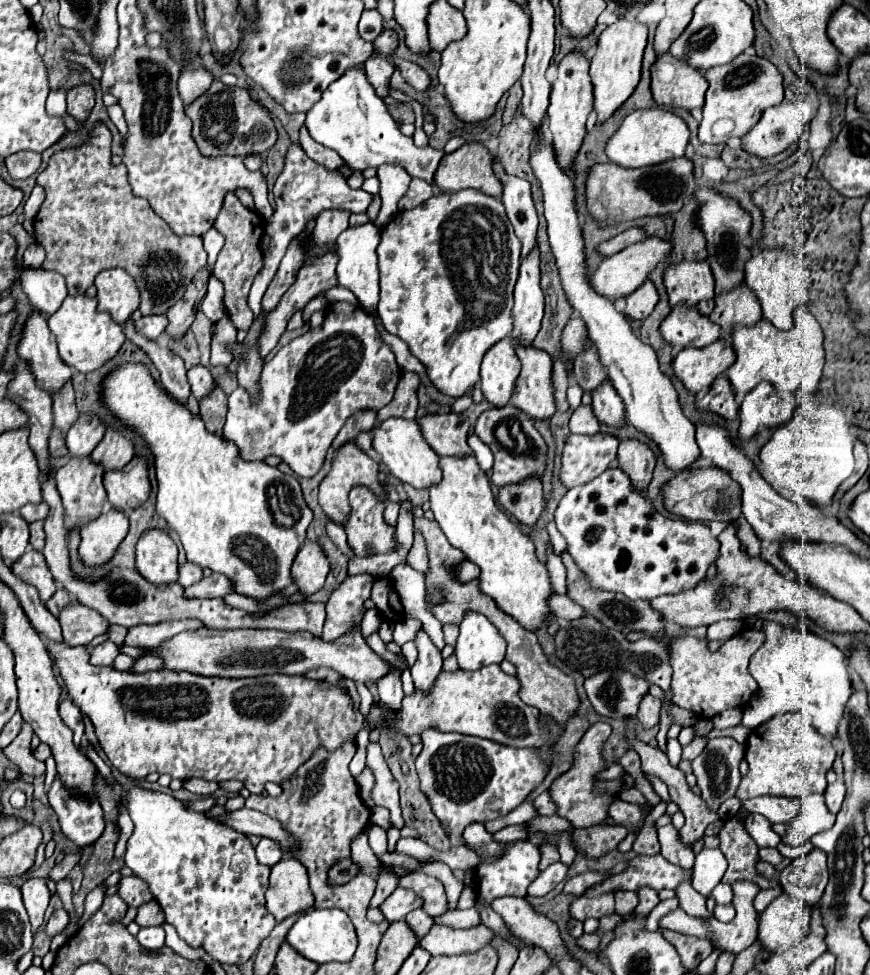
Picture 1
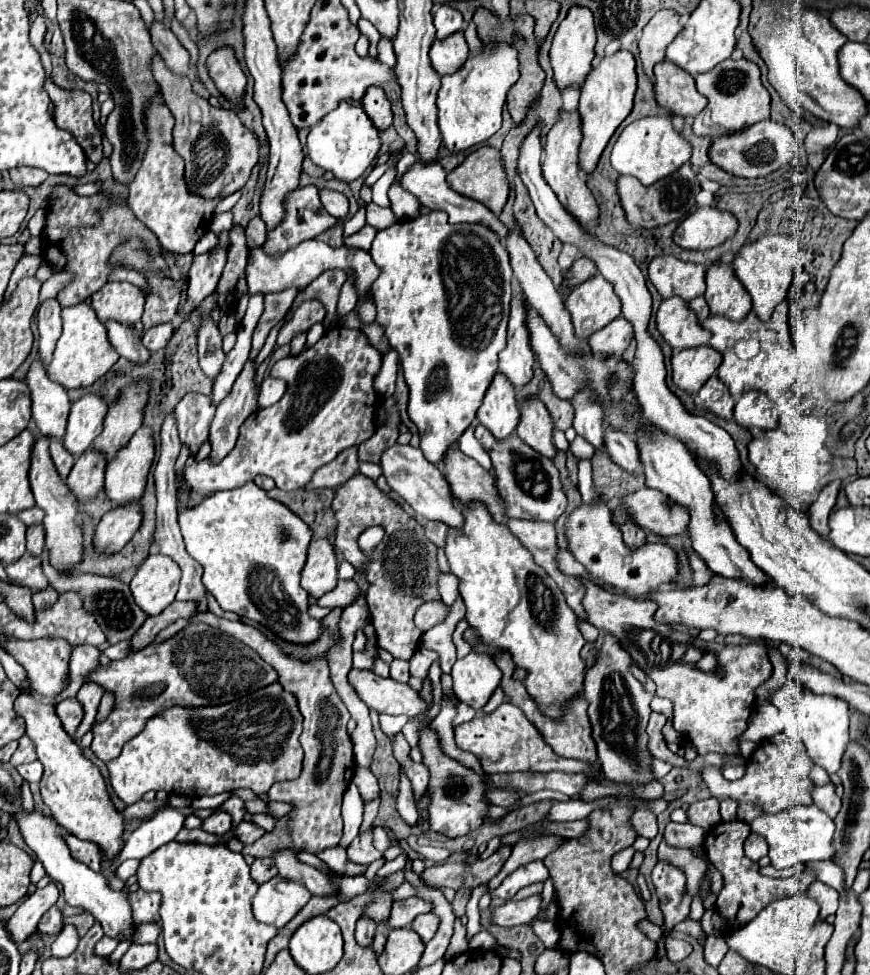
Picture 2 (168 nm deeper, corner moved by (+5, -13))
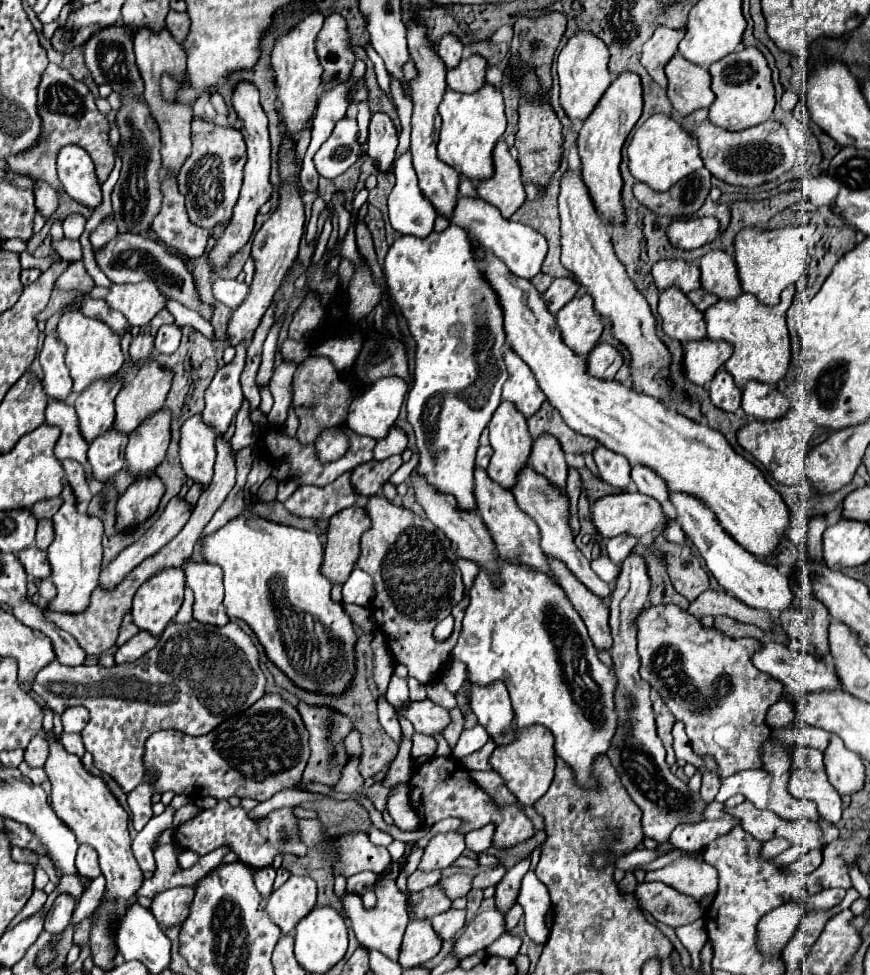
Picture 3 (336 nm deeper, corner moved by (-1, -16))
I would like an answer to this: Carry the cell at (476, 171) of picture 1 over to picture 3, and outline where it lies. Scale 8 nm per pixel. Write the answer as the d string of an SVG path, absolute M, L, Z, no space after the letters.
M499 142L495 146L493 160L495 160L495 176L479 182L477 192L485 202L497 206L503 218L511 218L525 202L525 188L521 184L519 162L509 154L505 142Z

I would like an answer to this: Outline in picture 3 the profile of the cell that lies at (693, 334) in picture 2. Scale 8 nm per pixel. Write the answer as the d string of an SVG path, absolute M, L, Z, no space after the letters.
M669 288L659 296L659 314L663 318L663 332L681 344L705 338L705 318L693 308L693 302L679 290Z

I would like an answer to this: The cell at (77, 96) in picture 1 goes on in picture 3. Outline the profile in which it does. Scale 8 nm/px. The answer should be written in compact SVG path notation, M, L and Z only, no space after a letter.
M49 64L45 72L41 74L41 82L37 90L39 90L37 102L39 102L39 112L41 112L41 122L43 122L41 140L29 152L23 152L21 156L7 156L5 158L7 166L13 168L15 172L25 172L33 176L35 180L43 180L51 184L57 192L63 192L63 186L59 184L59 178L55 176L57 152L61 146L77 144L83 150L87 150L87 154L91 156L95 164L97 180L99 184L103 184L115 166L115 148L109 142L109 128L111 128L109 120L105 114L97 110L95 98L89 92L89 88L83 82L75 80L65 68L57 64Z

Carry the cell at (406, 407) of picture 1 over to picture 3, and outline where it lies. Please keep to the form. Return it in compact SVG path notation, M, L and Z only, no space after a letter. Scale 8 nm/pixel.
M391 456L383 462L365 462L359 468L355 468L355 472L351 474L351 486L353 490L363 496L363 498L371 498L375 496L381 486L385 482L389 482L389 478L393 476L393 472L403 464L401 456Z

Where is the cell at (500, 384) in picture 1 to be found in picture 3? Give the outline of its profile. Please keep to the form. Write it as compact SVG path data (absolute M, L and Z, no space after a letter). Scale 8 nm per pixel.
M501 402L489 422L489 440L491 440L491 446L495 452L493 452L489 468L485 472L489 474L491 480L501 484L505 490L511 490L513 484L517 482L515 480L517 474L521 472L521 468L525 468L529 454L531 454L531 446L533 446L533 438L527 430L525 416L521 416L521 412L517 412L517 408L513 404Z

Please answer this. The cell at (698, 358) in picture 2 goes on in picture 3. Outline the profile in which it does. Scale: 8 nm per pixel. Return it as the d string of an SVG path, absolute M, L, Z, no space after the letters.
M691 340L683 344L687 378L699 386L707 384L715 372L729 360L733 346L725 340Z

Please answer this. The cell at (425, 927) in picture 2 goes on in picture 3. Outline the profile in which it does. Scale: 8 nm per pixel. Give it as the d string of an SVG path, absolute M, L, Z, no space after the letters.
M451 908L451 910L447 910L447 912L443 912L443 914L435 916L435 918L431 918L431 922L433 922L435 932L443 940L451 940L463 928L463 924L465 924L465 910Z

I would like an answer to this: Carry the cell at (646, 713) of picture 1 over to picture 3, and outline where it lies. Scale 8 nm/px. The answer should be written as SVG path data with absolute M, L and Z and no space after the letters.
M661 714L655 718L657 720L657 732L659 732L659 738L667 750L667 762L673 766L675 764L675 752L673 752L673 736L671 736L671 730L673 730L673 724L675 724L675 718L673 714Z

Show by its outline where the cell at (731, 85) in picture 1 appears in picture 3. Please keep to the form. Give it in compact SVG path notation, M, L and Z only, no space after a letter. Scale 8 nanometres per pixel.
M745 46L743 50L735 50L725 56L725 60L717 60L717 64L709 68L709 72L713 76L715 92L715 100L709 106L709 118L713 124L737 132L767 122L767 118L773 114L775 90L771 84L771 70L767 66L767 60L757 48Z

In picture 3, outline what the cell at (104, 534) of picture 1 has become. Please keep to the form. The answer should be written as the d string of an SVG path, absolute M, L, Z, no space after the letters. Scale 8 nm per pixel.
M157 474L133 480L133 484L117 502L117 528L129 530L145 522L157 510L163 494L165 486Z

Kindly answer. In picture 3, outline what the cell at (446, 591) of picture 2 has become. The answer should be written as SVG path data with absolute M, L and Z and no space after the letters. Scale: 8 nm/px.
M447 616L443 619L441 624L437 623L433 636L437 641L444 641L447 639L453 631L454 618L452 616Z

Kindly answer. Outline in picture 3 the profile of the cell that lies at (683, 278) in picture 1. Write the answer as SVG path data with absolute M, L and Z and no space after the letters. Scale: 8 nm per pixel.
M661 260L653 266L653 278L659 290L669 286L681 288L685 294L701 286L699 264L685 260Z

